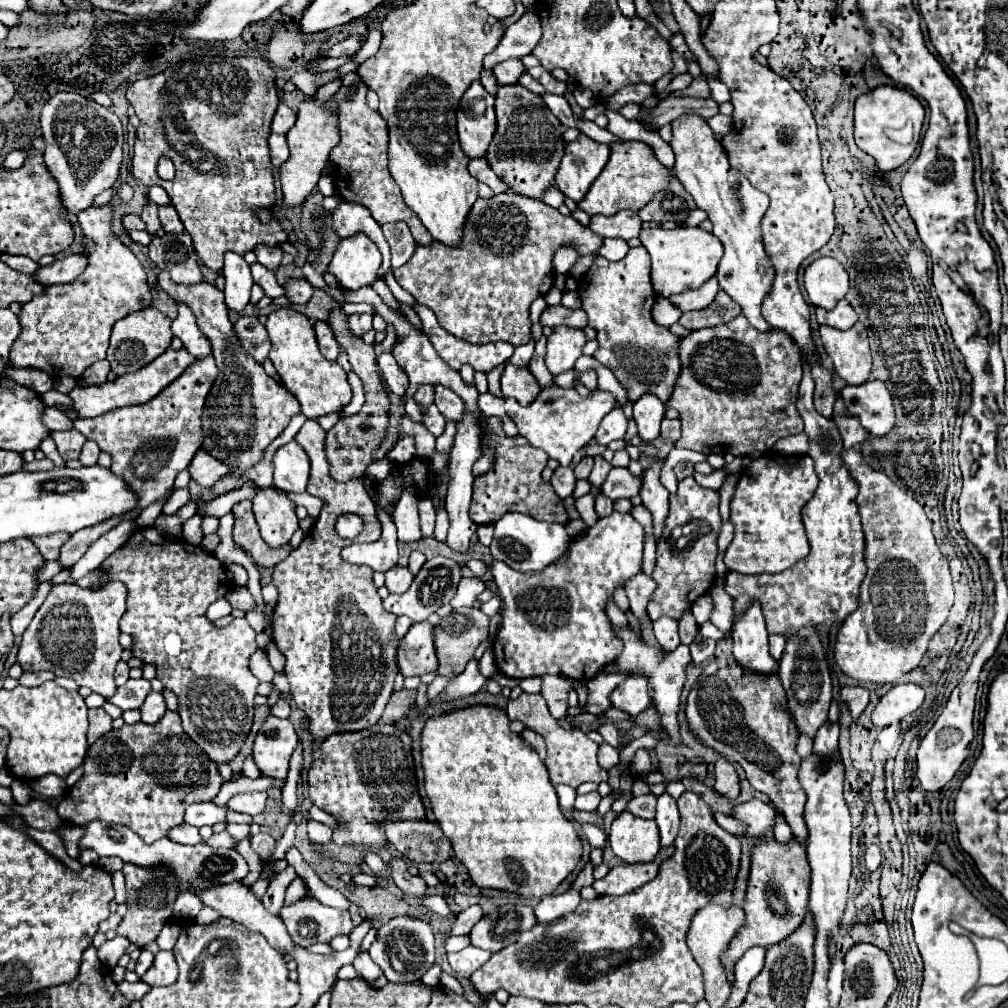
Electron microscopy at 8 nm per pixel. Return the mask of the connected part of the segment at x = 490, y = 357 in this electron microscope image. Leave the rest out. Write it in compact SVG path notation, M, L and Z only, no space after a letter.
M414 303L412 309L420 317L420 321L424 325L424 333L428 335L434 351L454 371L460 371L462 365L470 365L474 371L490 373L494 367L498 367L500 363L504 363L512 357L514 347L508 347L508 343L502 343L502 341L488 343L488 345L464 343L462 339L456 339L452 333L442 329L434 311L428 309L426 305Z

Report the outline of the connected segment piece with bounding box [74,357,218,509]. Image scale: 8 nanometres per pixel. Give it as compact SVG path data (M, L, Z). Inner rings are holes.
M214 357L204 361L194 361L178 379L174 379L160 395L142 405L122 407L108 411L92 419L76 419L74 429L78 429L86 439L96 441L104 453L112 455L112 471L124 475L128 485L140 491L140 509L164 497L176 475L190 465L198 453L204 431L202 431L202 407L216 381L218 367Z

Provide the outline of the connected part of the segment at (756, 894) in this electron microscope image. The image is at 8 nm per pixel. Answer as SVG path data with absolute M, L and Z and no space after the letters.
M760 839L750 851L750 873L748 887L744 897L744 925L738 929L736 937L730 941L728 949L720 955L724 963L728 983L734 981L732 967L734 963L754 945L768 947L780 939L786 939L804 919L808 911L808 883L810 883L810 867L806 859L804 847L790 839L788 843L778 843L776 839Z

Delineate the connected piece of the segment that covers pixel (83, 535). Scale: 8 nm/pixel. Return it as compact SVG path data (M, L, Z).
M114 519L112 523L100 523L100 527L86 527L84 531L76 531L76 535L72 535L60 549L60 555L58 555L60 569L70 569L86 553L86 549L106 531L110 531L118 521L122 519Z

